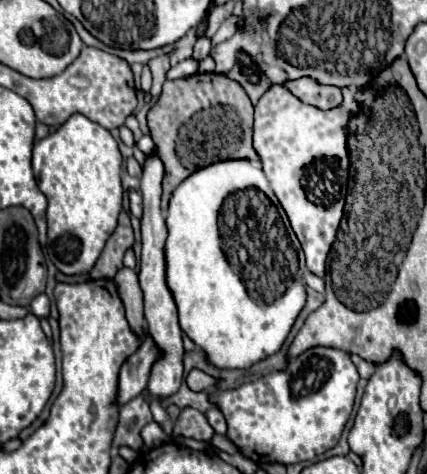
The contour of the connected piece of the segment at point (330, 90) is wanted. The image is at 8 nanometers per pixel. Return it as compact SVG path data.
M300 77L300 79L290 79L288 83L284 83L284 87L296 95L302 103L314 105L318 109L332 109L332 107L340 107L342 103L342 93L338 87L328 87L322 83L316 83L316 79L308 79L308 77Z

